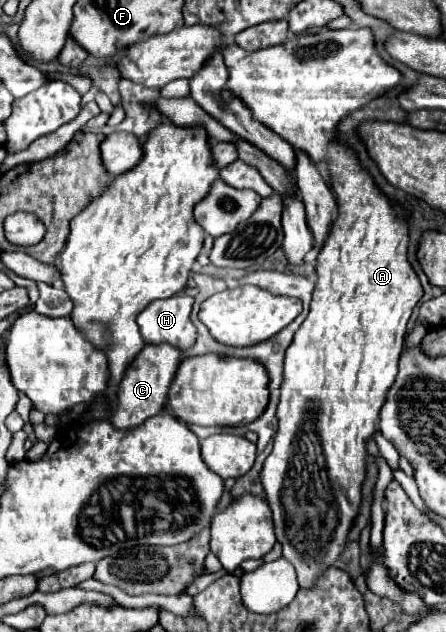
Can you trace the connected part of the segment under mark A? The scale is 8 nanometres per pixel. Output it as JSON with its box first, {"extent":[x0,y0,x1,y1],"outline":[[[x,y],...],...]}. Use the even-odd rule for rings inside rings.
{"extent":[223,28,423,588],"outline":[[[345,28],[299,36],[245,56],[229,68],[229,80],[223,90],[227,98],[241,98],[253,110],[255,120],[277,132],[297,152],[305,152],[313,162],[325,164],[329,184],[337,198],[337,218],[331,222],[317,256],[317,284],[311,310],[285,352],[281,398],[277,406],[279,430],[273,452],[267,456],[261,470],[267,504],[273,510],[277,540],[283,544],[283,556],[295,566],[301,588],[311,588],[315,578],[327,570],[343,550],[349,526],[361,502],[365,440],[377,430],[379,408],[397,374],[407,322],[423,296],[421,282],[407,260],[409,212],[379,192],[373,176],[359,168],[359,156],[353,148],[345,150],[343,144],[335,140],[343,118],[367,106],[371,100],[381,98],[391,88],[399,86],[401,80],[401,72],[379,58],[375,34],[371,34],[369,28]]]}

